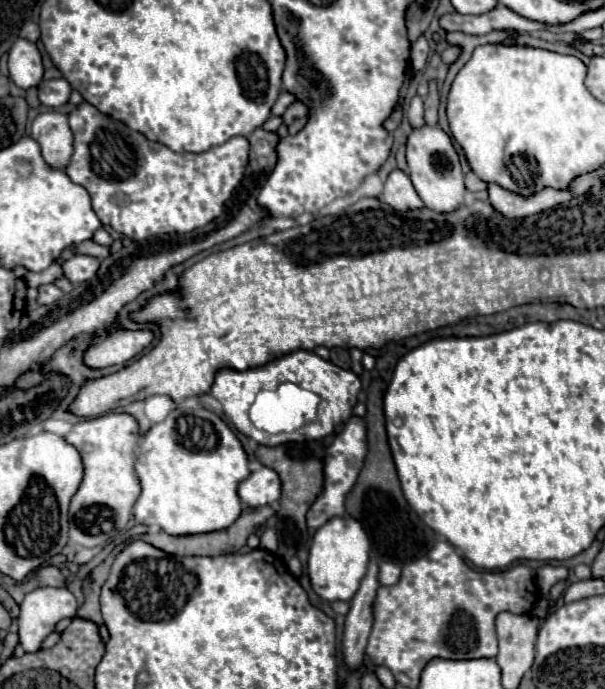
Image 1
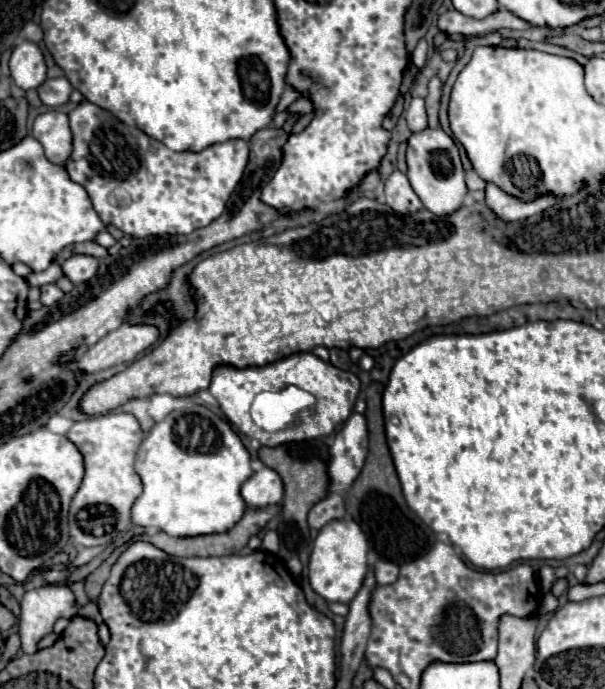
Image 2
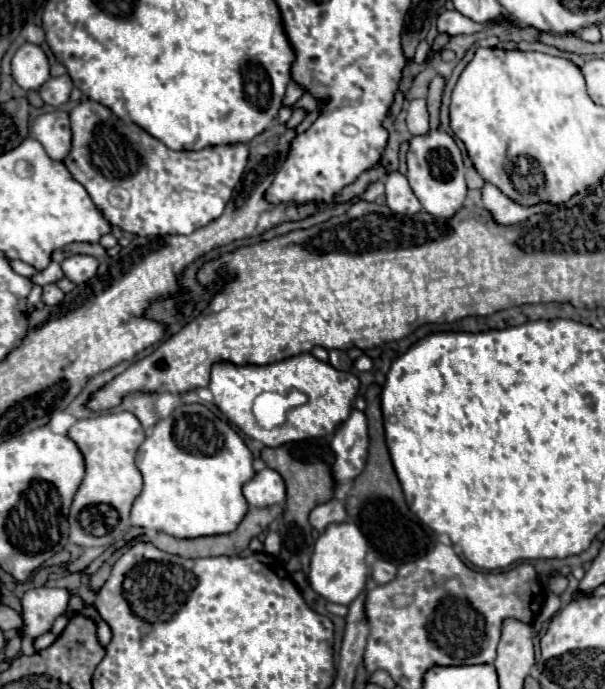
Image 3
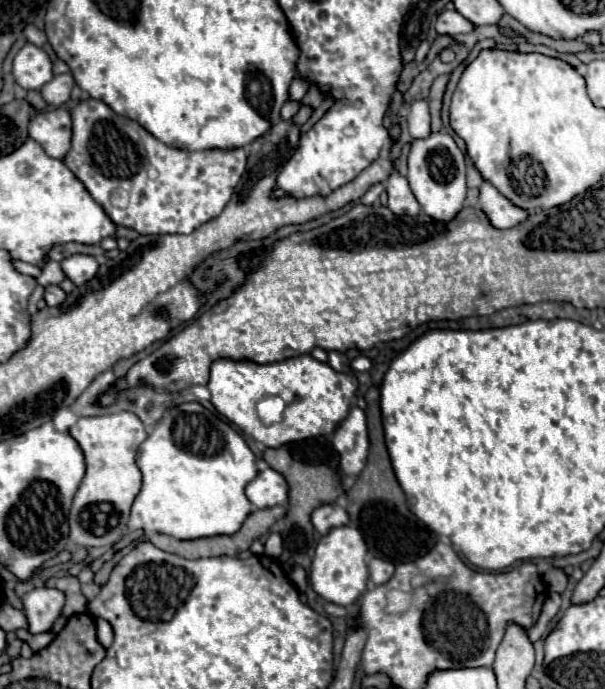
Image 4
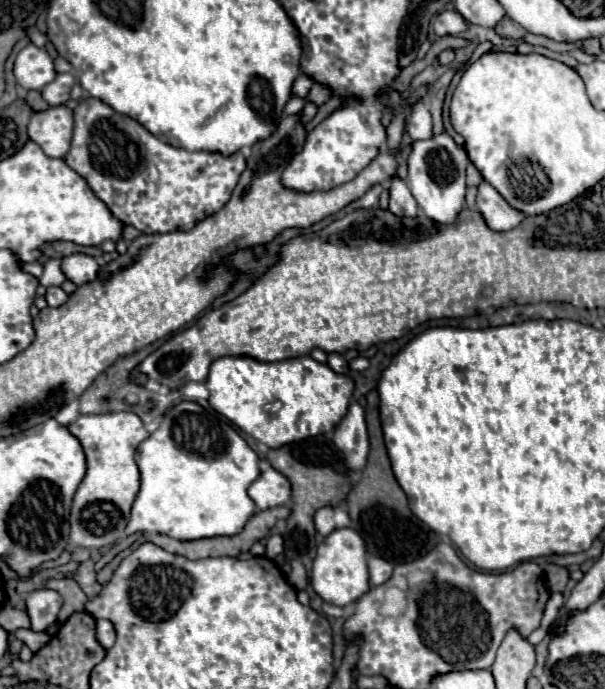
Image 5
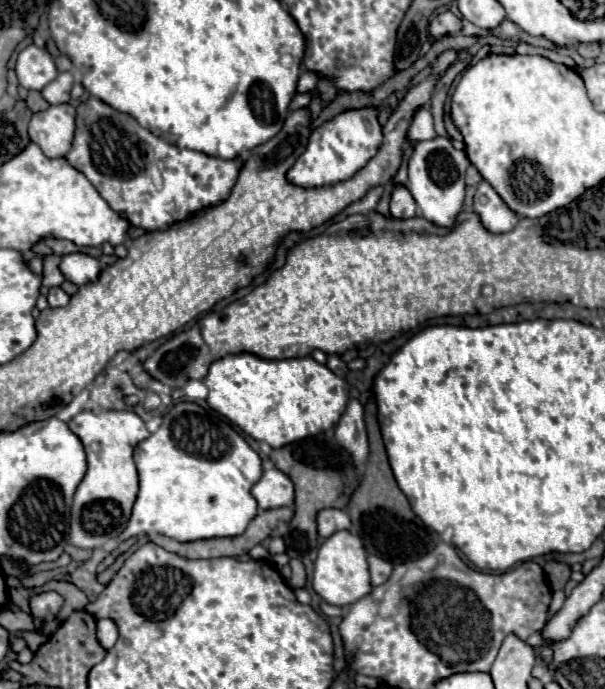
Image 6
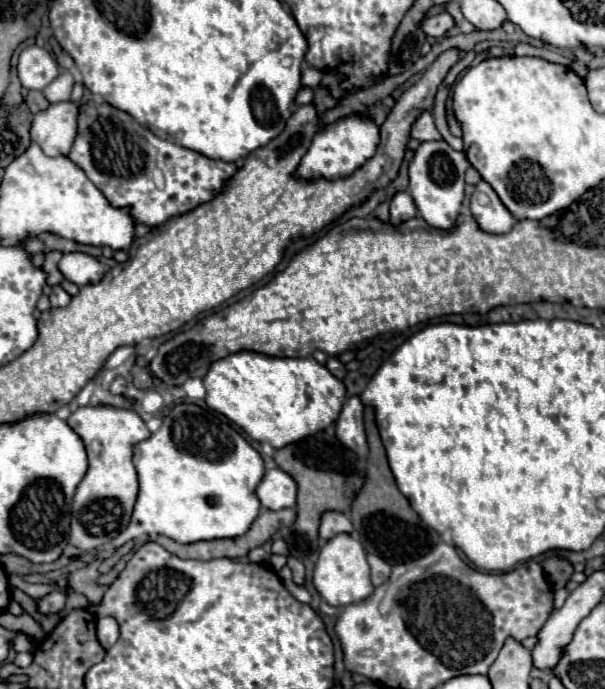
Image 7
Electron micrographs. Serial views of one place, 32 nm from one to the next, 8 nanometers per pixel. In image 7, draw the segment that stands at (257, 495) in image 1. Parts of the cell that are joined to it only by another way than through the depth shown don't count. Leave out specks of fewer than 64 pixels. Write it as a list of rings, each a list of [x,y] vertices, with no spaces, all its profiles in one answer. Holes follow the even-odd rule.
[[[280,468],[268,470],[264,480],[258,484],[256,494],[264,508],[282,510],[296,506],[296,482],[290,474]]]

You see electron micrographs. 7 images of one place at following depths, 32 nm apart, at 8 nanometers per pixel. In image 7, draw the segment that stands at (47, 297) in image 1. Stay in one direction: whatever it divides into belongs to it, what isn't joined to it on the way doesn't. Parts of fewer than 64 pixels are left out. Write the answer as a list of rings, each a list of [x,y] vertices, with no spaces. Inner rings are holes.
[[[54,286],[52,294],[50,294],[50,302],[52,302],[54,308],[58,308],[58,306],[68,306],[68,304],[70,304],[70,294],[66,294],[66,292],[62,290],[62,286]]]

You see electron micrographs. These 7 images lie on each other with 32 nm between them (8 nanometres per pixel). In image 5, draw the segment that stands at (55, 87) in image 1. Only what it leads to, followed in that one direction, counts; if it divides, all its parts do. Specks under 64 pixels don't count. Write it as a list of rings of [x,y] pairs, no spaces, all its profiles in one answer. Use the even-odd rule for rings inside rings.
[[[58,74],[58,76],[54,78],[54,82],[50,82],[50,84],[44,86],[42,96],[44,96],[44,100],[46,100],[50,106],[66,104],[68,98],[70,98],[72,84],[74,84],[74,76],[72,76],[72,74]]]

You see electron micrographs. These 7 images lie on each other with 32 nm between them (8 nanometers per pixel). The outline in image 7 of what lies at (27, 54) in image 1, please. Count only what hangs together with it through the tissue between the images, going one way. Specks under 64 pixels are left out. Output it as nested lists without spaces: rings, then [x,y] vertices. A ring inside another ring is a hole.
[[[28,46],[20,54],[18,76],[24,88],[44,90],[58,74],[60,74],[60,68],[56,60],[48,54],[48,50],[38,46]]]

